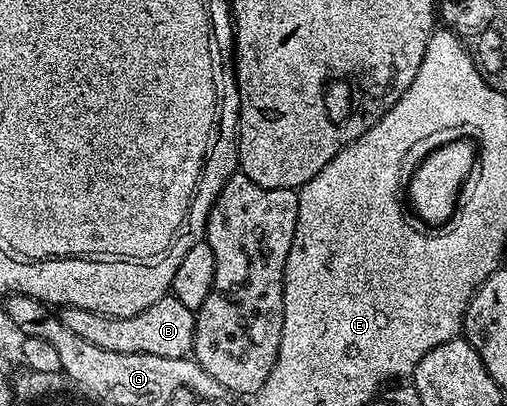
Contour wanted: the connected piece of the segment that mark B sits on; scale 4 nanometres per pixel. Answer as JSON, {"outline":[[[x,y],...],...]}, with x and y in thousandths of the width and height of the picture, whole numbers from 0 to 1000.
{"outline":[[[335,722],[262,781],[217,786],[199,771],[176,771],[176,761],[150,756],[122,759],[114,781],[120,800],[130,800],[148,828],[223,869],[294,869],[302,879],[367,884],[385,850],[385,768],[365,761],[365,751]]]}

